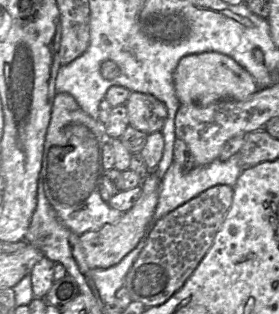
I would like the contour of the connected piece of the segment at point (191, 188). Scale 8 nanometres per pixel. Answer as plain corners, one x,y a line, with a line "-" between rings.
239,152
226,161
216,159
208,165
196,166
188,172
183,171
180,165
173,161
170,167
161,176
158,202
152,218
153,225
169,212
213,186
219,184
231,187
235,186
242,170
243,167
240,164

